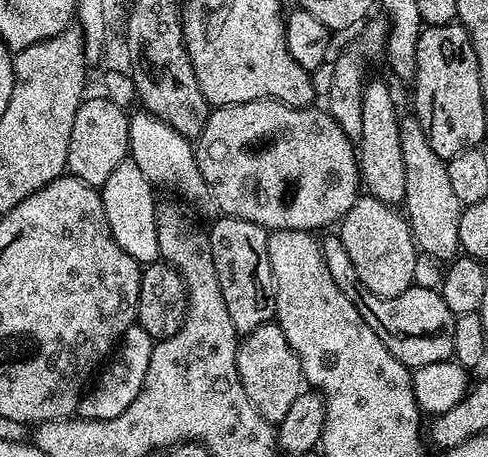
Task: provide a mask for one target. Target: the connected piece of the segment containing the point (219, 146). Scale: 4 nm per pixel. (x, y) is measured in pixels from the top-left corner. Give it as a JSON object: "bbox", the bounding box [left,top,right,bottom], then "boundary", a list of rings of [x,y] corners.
{"bbox":[194,99,362,232],"boundary":[[[255,99],[245,103],[235,103],[209,110],[206,129],[202,129],[199,139],[195,140],[194,150],[198,169],[210,189],[210,193],[216,198],[217,208],[224,215],[232,215],[235,219],[245,219],[254,221],[259,227],[265,229],[283,229],[285,231],[311,231],[315,232],[316,227],[328,227],[339,224],[344,214],[354,206],[357,199],[362,195],[362,184],[360,181],[360,160],[357,148],[353,140],[334,121],[334,117],[329,115],[327,110],[316,108],[316,105],[306,107],[291,107],[277,99]]]}

